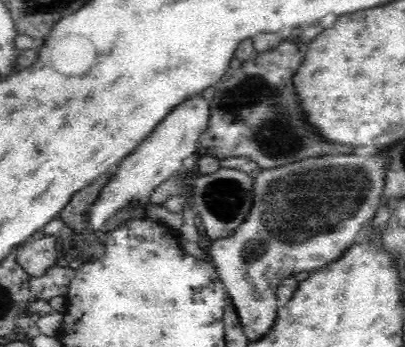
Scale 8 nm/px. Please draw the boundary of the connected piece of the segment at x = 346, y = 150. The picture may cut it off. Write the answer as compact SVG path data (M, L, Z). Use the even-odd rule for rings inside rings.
M280 42L274 49L258 53L250 61L245 61L239 68L230 71L228 76L216 86L219 94L215 94L210 102L210 119L207 130L203 131L198 144L198 153L221 158L233 158L245 156L254 160L260 170L277 168L289 162L299 162L313 156L325 156L325 154L355 154L353 146L341 146L325 142L323 136L313 130L313 126L303 118L303 112L299 108L295 86L291 82L295 70L301 66L303 56L299 54L299 48L295 42Z

